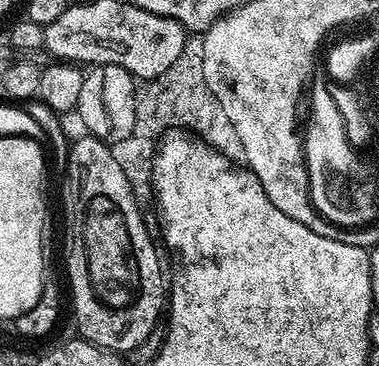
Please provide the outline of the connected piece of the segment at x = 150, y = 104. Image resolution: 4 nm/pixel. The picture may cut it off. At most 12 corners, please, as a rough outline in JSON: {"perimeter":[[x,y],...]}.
{"perimeter":[[202,53],[136,83],[138,123],[203,132],[221,112]]}

